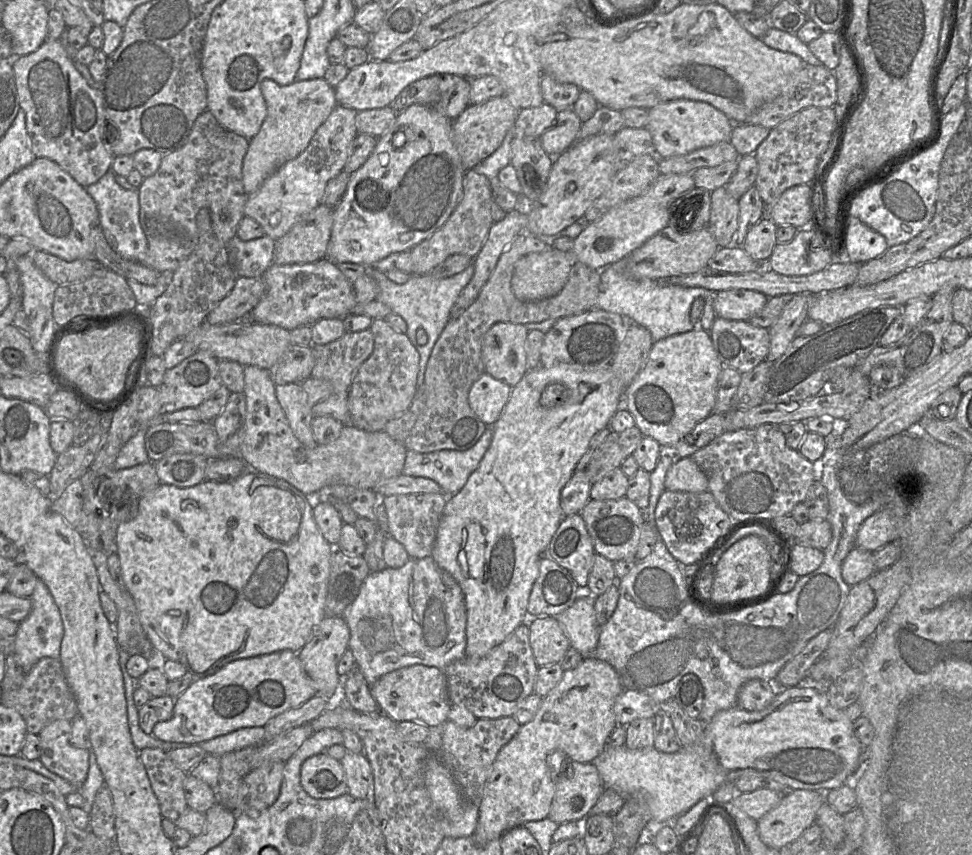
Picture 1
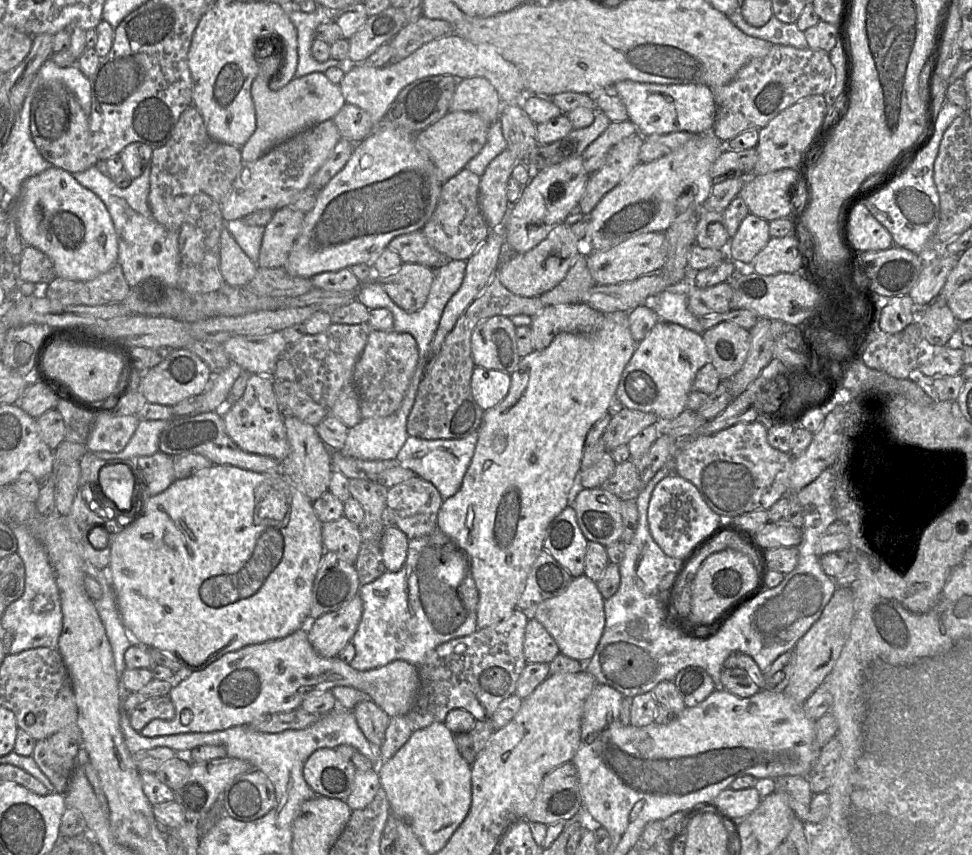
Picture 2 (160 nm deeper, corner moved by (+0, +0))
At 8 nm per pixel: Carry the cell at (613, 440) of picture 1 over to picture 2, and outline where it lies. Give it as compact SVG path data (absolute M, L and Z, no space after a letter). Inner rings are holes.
M623 407L611 417L602 439L607 450L613 450L622 444L627 444L644 428L656 424L659 417L652 412L643 412Z

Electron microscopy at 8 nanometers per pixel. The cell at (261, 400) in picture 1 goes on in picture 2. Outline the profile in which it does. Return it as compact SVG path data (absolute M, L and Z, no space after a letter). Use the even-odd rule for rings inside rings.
M250 374L245 391L240 399L227 404L222 410L226 432L244 451L270 456L282 463L289 453L284 416L273 391L274 379L270 376Z

